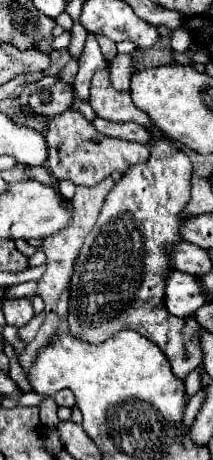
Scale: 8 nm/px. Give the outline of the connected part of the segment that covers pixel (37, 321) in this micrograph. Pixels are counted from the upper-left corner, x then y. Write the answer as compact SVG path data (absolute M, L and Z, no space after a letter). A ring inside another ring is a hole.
M38 314L38 316L34 316L24 328L20 328L20 330L18 330L20 340L22 340L22 342L30 342L30 340L34 340L34 336L36 336L36 332L38 332L42 320L44 320L44 314Z

